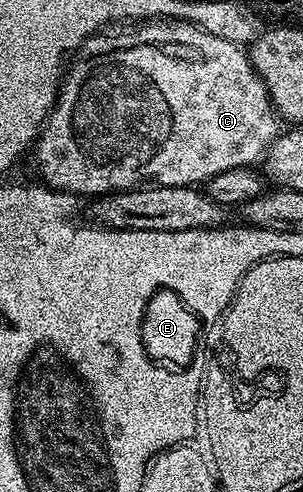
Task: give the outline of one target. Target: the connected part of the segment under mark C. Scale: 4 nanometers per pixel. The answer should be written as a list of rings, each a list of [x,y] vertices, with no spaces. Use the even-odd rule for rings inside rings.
[[[147,19],[139,22],[131,31],[118,31],[115,35],[106,35],[107,33],[99,33],[91,35],[77,51],[73,52],[72,58],[69,60],[68,66],[65,68],[61,84],[58,88],[58,100],[54,102],[53,109],[48,112],[44,126],[41,128],[40,134],[33,144],[32,156],[34,155],[34,163],[38,166],[37,178],[41,180],[45,186],[54,188],[55,191],[65,191],[73,193],[75,196],[83,197],[82,195],[94,195],[90,197],[101,197],[116,191],[132,191],[136,187],[192,187],[195,185],[205,184],[207,179],[216,177],[220,173],[224,173],[228,169],[236,169],[237,167],[248,167],[258,162],[265,156],[266,150],[273,145],[274,140],[280,134],[280,116],[274,110],[268,89],[264,85],[264,81],[256,73],[256,69],[250,64],[250,56],[239,44],[228,41],[224,37],[216,37],[212,33],[208,33],[203,27],[197,27],[195,23],[191,23],[185,19]]]

